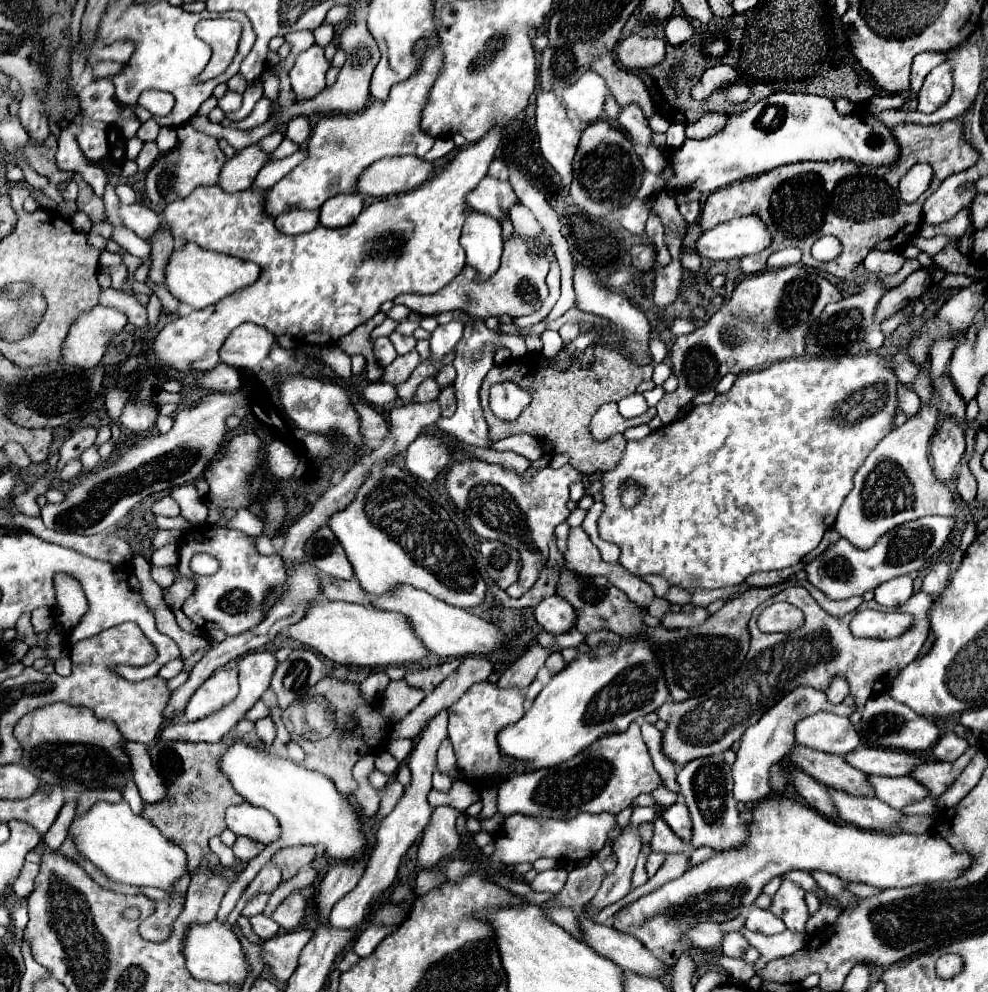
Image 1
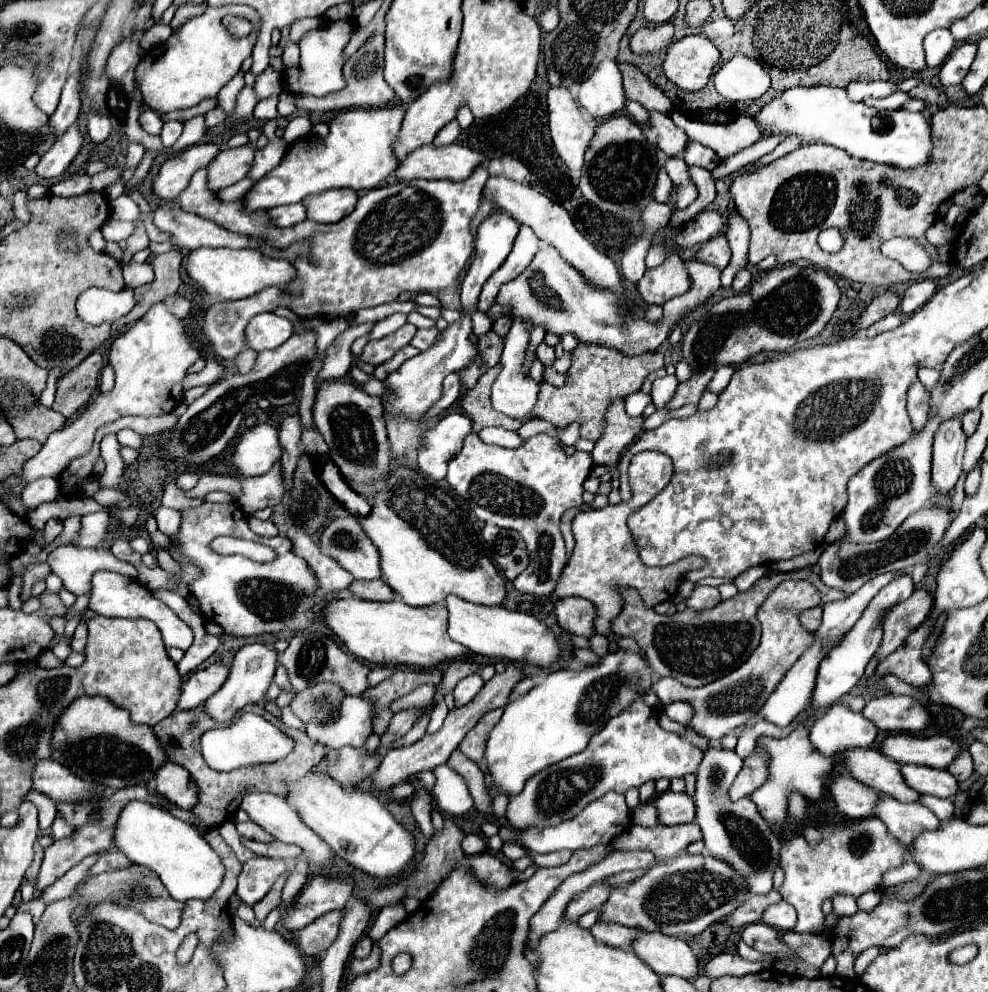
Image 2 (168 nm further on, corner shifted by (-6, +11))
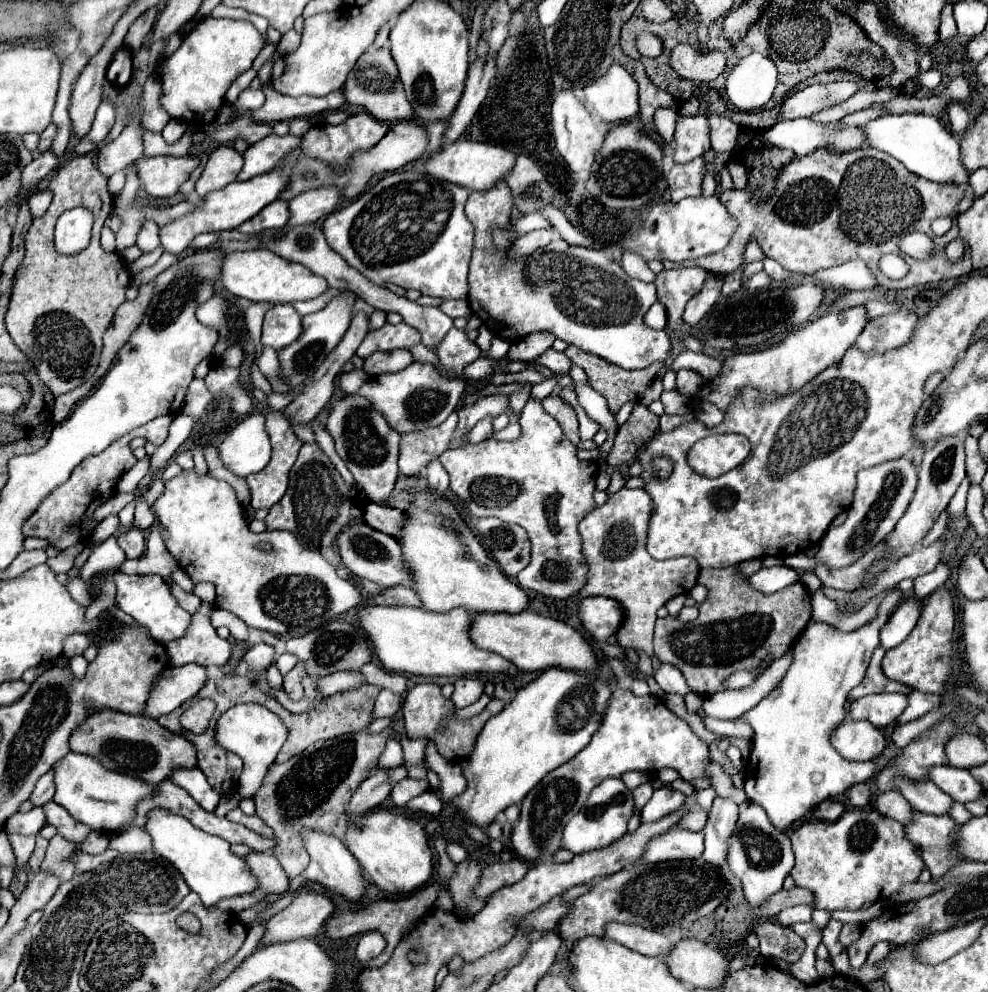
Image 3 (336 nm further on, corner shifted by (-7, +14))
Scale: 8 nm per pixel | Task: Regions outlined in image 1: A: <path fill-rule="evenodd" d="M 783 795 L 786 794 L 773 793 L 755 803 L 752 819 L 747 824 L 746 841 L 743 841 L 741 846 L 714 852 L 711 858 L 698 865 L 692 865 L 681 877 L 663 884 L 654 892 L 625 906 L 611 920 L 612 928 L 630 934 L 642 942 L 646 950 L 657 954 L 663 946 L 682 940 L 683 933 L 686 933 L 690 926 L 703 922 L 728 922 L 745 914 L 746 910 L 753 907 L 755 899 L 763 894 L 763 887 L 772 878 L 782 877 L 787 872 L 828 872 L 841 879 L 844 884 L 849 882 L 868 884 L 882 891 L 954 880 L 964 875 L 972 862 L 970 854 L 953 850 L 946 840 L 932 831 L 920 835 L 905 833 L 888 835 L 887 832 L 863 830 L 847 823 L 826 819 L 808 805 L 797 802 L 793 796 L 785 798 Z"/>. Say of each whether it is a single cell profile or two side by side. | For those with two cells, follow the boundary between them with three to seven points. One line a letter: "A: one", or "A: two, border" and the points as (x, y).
A: one

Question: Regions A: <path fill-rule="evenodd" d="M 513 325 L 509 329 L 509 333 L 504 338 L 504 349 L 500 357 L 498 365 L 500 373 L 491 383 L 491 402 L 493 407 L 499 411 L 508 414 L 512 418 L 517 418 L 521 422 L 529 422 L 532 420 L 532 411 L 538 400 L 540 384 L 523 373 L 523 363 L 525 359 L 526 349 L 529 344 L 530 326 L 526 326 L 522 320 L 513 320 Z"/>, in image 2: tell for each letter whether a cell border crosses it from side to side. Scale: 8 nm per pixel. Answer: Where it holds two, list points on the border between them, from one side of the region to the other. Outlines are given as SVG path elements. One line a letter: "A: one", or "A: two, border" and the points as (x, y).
A: one

